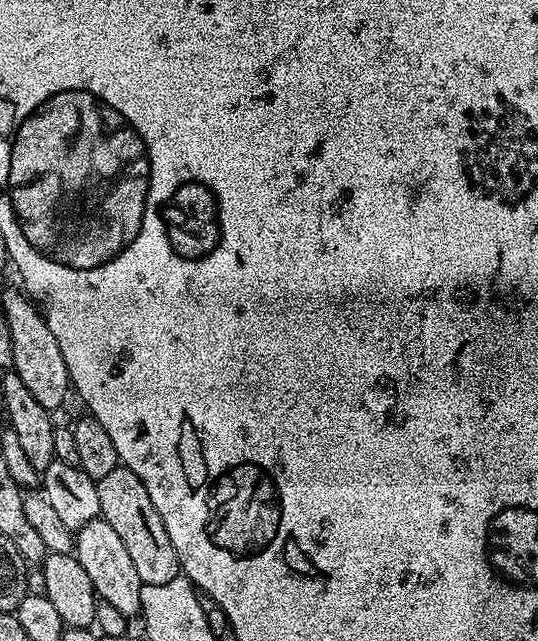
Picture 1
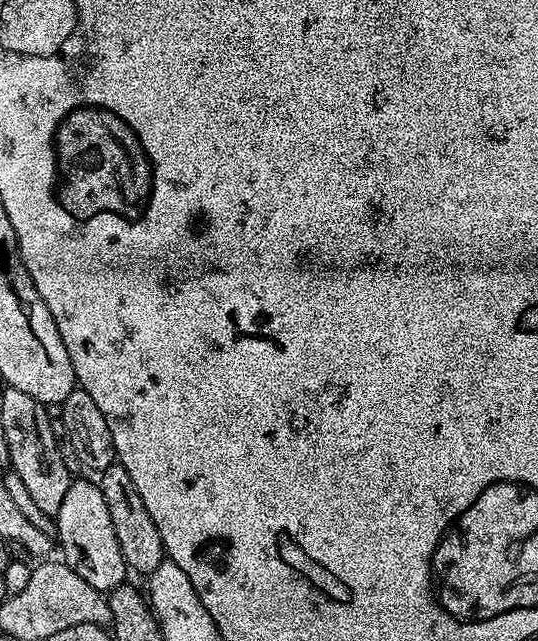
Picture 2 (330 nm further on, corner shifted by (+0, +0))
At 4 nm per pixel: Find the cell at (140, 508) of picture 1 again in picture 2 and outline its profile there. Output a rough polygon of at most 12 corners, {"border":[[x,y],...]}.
{"border":[[118,462],[98,483],[122,558],[147,578],[166,558],[162,534]]}

